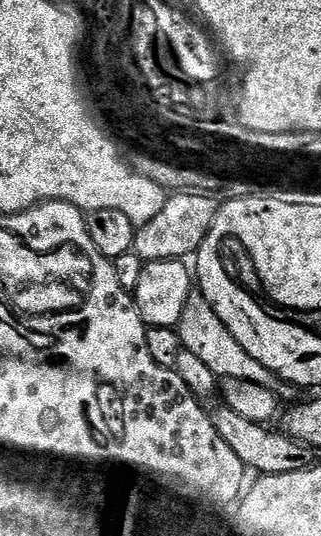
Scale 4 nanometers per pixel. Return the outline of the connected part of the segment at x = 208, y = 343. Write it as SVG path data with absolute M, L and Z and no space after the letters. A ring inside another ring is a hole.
M201 293L191 294L176 330L182 339L183 348L200 357L217 377L247 379L265 387L271 386L275 382L276 376L264 365L260 365L260 361L256 361L256 357L249 355L240 345L240 341L236 341L236 337L232 337L232 333L224 325L224 321L220 321L220 317L210 308L210 302Z

